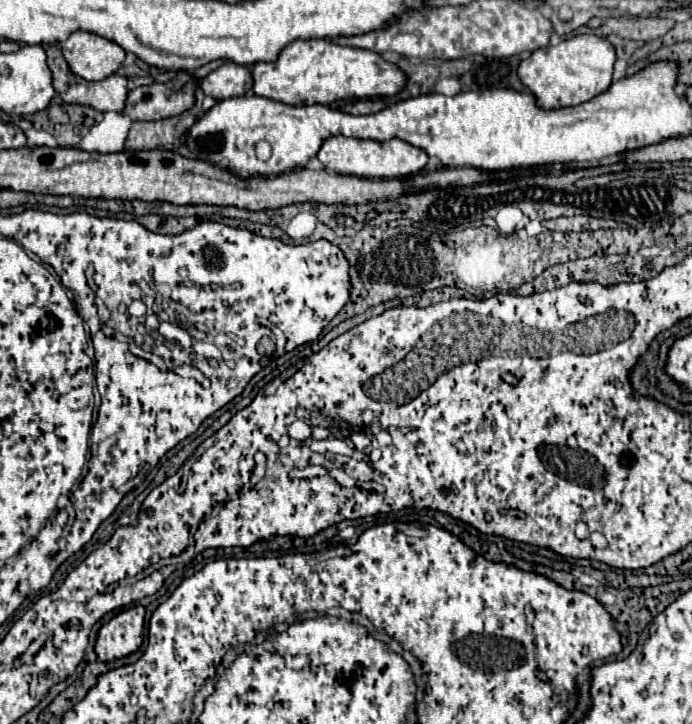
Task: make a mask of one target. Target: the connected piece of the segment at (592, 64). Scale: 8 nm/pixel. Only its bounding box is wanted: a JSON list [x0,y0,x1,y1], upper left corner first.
[518,34,616,108]

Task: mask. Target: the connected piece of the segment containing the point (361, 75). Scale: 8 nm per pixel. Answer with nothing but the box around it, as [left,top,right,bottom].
[252,40,406,106]

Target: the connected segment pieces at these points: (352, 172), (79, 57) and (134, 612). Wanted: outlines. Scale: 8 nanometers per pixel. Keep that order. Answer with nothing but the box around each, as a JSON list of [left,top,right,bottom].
[[318,136,428,178],[60,32,126,82],[94,606,144,662]]

